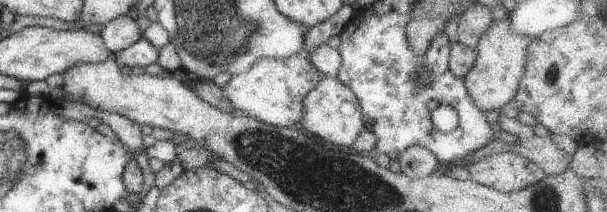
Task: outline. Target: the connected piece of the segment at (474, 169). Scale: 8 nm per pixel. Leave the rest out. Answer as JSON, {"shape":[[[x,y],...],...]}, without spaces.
{"shape":[[[498,153],[474,161],[467,167],[470,180],[499,192],[520,191],[544,179],[545,171],[516,153]]]}

